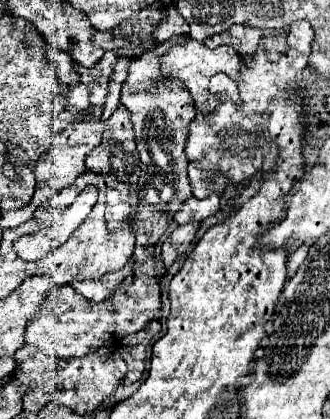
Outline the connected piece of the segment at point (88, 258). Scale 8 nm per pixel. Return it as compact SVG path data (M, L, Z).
M96 204L86 222L74 234L70 234L60 248L54 249L46 252L42 262L46 262L46 276L50 276L56 286L62 286L70 284L72 280L100 278L112 270L120 270L134 252L134 234L126 222L122 222L122 226L116 230L108 230L104 208Z

